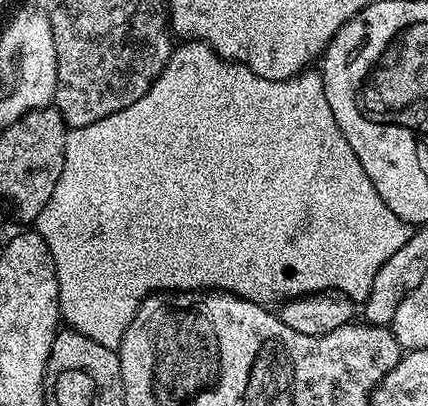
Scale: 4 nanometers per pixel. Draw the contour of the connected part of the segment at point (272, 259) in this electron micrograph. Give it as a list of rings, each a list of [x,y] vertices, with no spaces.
[[[186,40],[178,45],[171,49],[170,59],[166,61],[160,76],[148,88],[148,92],[136,100],[136,104],[128,104],[128,108],[120,108],[120,112],[112,112],[112,116],[104,116],[104,120],[96,120],[96,124],[66,131],[64,170],[60,172],[60,180],[49,187],[50,194],[48,190],[40,212],[32,223],[44,244],[48,244],[48,252],[54,261],[61,321],[77,334],[88,336],[88,340],[96,340],[96,344],[104,344],[104,348],[117,351],[128,324],[138,311],[138,305],[159,292],[222,290],[258,306],[274,308],[292,298],[322,293],[316,284],[322,280],[322,276],[326,278],[332,274],[330,280],[324,280],[326,290],[346,294],[355,303],[365,303],[372,292],[376,272],[408,242],[412,230],[404,220],[400,220],[400,216],[396,216],[396,212],[392,212],[392,208],[388,208],[388,204],[384,204],[384,200],[380,200],[380,192],[376,192],[372,180],[368,180],[368,172],[364,172],[360,160],[356,160],[352,144],[344,140],[344,132],[340,132],[336,116],[332,116],[332,108],[328,108],[321,73],[317,69],[307,68],[288,80],[264,80],[264,76],[256,76],[256,72],[242,63],[229,62],[220,57],[205,41]]]

